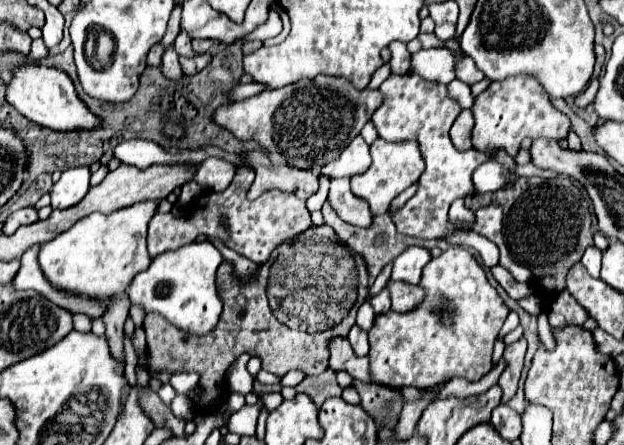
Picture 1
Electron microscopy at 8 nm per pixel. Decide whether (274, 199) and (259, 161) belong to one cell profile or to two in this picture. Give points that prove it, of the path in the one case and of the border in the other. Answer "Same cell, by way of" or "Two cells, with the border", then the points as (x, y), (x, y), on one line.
Two cells, with the border (254, 200), (256, 200), (264, 191), (273, 188), (278, 188), (290, 192), (293, 195)

